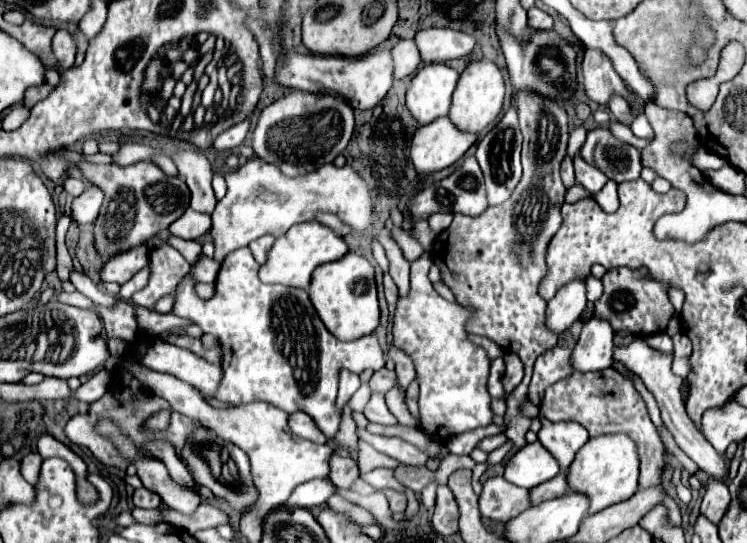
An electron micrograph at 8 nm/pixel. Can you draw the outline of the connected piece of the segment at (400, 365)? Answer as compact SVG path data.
M388 344L388 358L394 360L396 364L396 374L398 374L398 382L402 384L402 388L408 388L408 384L414 380L416 370L412 366L412 360L408 358L408 354L404 354L400 348L394 348Z

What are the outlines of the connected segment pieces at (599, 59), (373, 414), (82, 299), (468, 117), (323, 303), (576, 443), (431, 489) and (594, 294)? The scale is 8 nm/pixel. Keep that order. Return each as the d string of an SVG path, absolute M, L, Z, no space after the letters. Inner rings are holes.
M586 50L584 62L584 88L586 96L598 104L606 104L612 94L620 94L622 98L628 98L628 92L624 88L624 80L618 76L618 72L612 66L612 60L602 50Z
M372 392L372 396L370 396L365 407L364 415L369 422L376 422L376 424L386 424L386 426L398 424L398 420L394 418L394 414L386 406L384 394L380 394L380 392Z
M62 292L56 300L58 300L58 302L68 304L68 306L76 306L76 308L92 308L92 306L94 306L94 304L92 304L92 300L90 300L90 298L86 298L84 294L80 294L80 292L72 292L72 294Z
M482 58L482 60L470 62L466 66L466 70L460 74L460 80L458 80L458 86L454 90L452 108L450 108L448 116L450 116L450 120L460 130L476 132L478 134L490 122L496 120L496 116L502 110L502 102L504 102L504 80L502 80L502 72L500 72L500 68L492 60Z
M348 252L338 262L318 266L312 274L310 300L322 318L324 326L338 340L354 340L372 334L380 322L380 308L376 296L376 272L374 266L360 254Z
M540 417L540 420L542 426L538 432L538 440L558 460L560 468L568 470L576 452L588 442L588 430L584 426L580 426L578 422L552 424L544 417Z
M433 482L428 485L421 493L422 506L430 509L435 505L437 483Z
M590 276L590 278L586 280L586 286L588 286L588 300L590 300L590 302L596 302L596 300L600 298L600 294L604 292L604 290L602 290L602 280L598 280L598 278L594 278L594 276Z

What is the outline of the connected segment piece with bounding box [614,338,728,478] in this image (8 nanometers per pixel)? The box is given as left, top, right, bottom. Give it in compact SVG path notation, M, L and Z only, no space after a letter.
M636 338L630 346L614 346L614 360L622 362L628 370L632 370L634 374L638 374L642 378L642 382L646 384L646 388L654 394L660 412L662 412L662 420L666 424L666 428L670 430L670 434L674 436L674 442L678 444L678 448L682 452L686 452L700 470L712 474L714 478L722 478L724 474L728 474L726 470L726 462L724 458L712 448L712 444L700 434L700 430L694 426L694 422L688 418L686 410L684 410L684 402L682 402L682 394L680 394L680 386L682 386L682 378L676 376L672 372L672 360L674 354L672 352L662 352L662 350L654 350L650 348L642 338Z

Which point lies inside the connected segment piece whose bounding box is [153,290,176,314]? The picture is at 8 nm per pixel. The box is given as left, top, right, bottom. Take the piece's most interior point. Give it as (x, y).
(165, 305)

